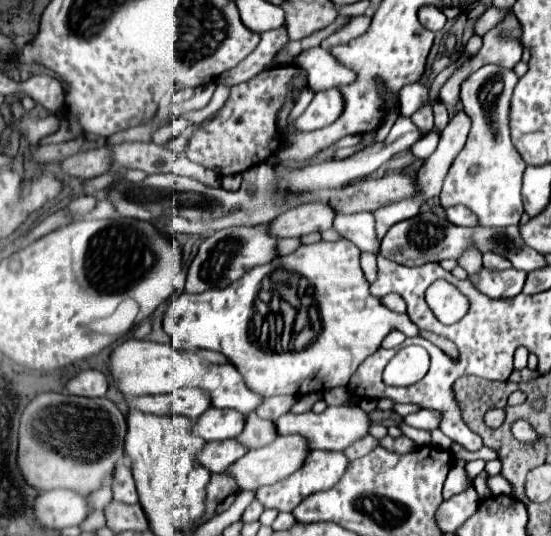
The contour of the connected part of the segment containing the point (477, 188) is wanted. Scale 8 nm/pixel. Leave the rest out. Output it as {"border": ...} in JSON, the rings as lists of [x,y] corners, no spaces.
{"border":[[[487,64],[461,84],[461,104],[471,118],[471,132],[465,148],[449,168],[441,190],[441,206],[451,208],[463,204],[477,214],[479,224],[483,226],[503,228],[519,224],[519,218],[523,216],[521,184],[527,164],[511,144],[509,136],[509,108],[517,80],[513,70]]]}

